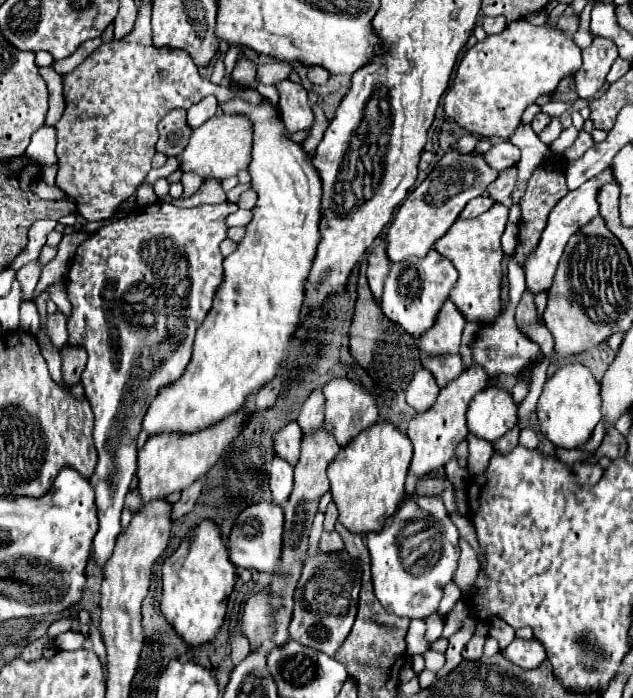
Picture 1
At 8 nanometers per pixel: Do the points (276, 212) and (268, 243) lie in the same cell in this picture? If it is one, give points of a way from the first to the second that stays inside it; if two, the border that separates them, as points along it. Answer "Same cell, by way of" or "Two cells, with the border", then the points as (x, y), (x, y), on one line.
Same cell, by way of (272, 228)

